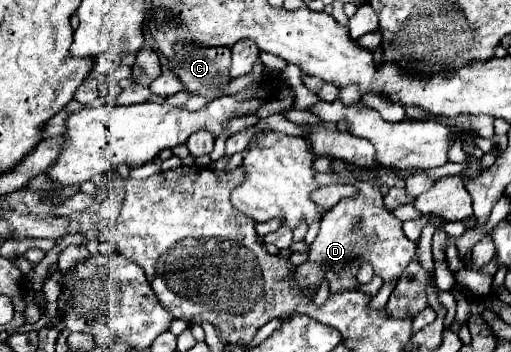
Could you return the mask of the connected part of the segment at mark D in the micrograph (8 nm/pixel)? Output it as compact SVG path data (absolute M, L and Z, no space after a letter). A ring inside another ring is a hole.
M332 159L330 171L338 177L338 183L354 185L358 193L350 199L342 199L334 209L326 211L326 215L322 217L320 233L308 251L308 261L296 269L296 277L300 279L300 283L308 283L308 287L318 289L322 279L326 277L330 281L330 291L354 289L356 273L364 263L370 263L374 267L374 273L380 275L384 281L392 281L394 277L402 275L402 271L414 259L418 245L404 235L402 221L398 221L390 211L384 209L380 187L358 179L350 163L340 159ZM358 221L362 223L360 229L352 229Z

